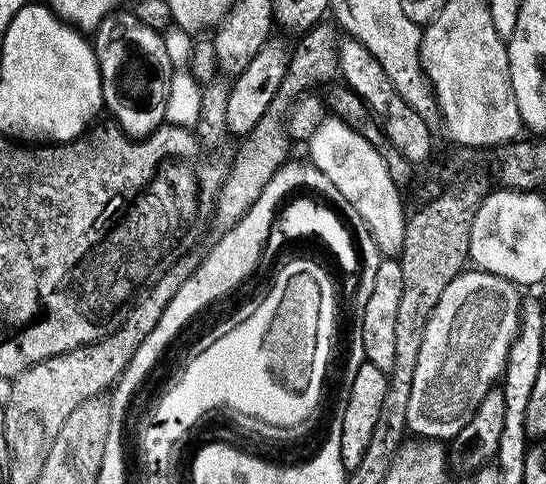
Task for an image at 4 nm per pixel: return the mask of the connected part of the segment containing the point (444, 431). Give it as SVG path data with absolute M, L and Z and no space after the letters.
M483 271L462 272L450 283L450 287L446 287L446 291L442 291L442 299L438 299L438 307L434 307L434 315L430 315L430 323L426 323L426 335L422 335L422 351L418 351L418 367L414 367L414 379L410 383L410 404L406 410L406 423L413 434L417 433L415 435L417 438L435 439L441 443L451 442L452 438L458 435L458 431L462 431L462 427L466 427L466 423L474 419L474 413L478 411L482 399L486 399L490 390L497 388L507 367L512 341L519 334L522 302L520 293L522 293L521 286L515 285L510 279L502 279L502 275Z

